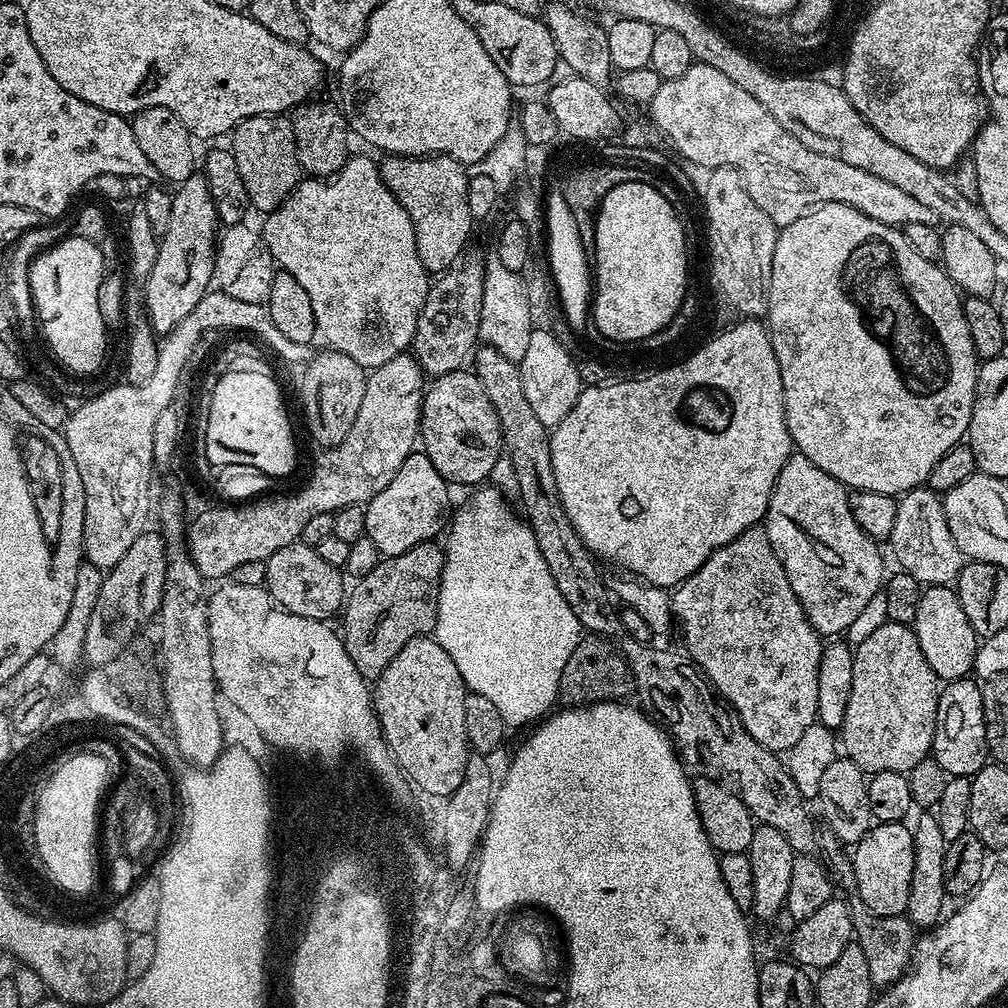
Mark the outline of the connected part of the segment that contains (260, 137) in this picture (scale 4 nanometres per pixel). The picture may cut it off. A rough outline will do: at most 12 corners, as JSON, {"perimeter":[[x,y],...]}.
{"perimeter":[[251,116],[230,158],[249,205],[273,212],[302,179],[291,119]]}

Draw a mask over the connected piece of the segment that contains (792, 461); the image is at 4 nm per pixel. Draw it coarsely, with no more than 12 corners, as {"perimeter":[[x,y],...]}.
{"perimeter":[[793,454],[762,521],[812,629],[885,587],[849,489]]}

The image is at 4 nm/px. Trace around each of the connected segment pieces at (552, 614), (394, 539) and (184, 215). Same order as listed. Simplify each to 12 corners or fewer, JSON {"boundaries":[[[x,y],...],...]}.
{"boundaries":[[[475,489],[434,639],[509,729],[553,711],[582,629],[532,529]],[[423,450],[368,501],[381,557],[446,528],[450,485]],[[208,177],[175,189],[142,284],[153,332],[209,291],[218,221]]]}

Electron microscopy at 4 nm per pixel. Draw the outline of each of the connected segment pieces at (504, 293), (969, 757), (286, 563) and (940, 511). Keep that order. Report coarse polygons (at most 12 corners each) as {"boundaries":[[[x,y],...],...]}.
{"boundaries":[[[484,264],[480,340],[519,362],[534,300],[521,273]],[[980,684],[941,687],[930,756],[949,777],[989,763]],[[310,545],[265,560],[263,587],[285,612],[328,622],[345,573]],[[941,497],[896,500],[892,552],[921,586],[951,585],[966,558]]]}

